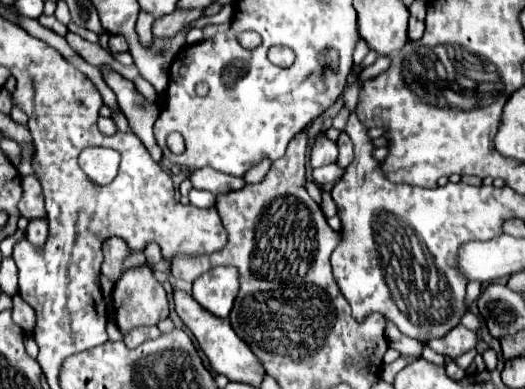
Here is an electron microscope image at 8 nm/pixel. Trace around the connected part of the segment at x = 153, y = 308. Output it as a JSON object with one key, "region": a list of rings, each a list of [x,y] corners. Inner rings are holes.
{"region":[[[137,267],[137,269],[129,269],[121,275],[119,283],[115,283],[113,289],[113,307],[115,307],[115,321],[117,321],[117,329],[121,331],[121,335],[131,333],[131,329],[135,327],[143,327],[143,325],[157,325],[159,321],[167,319],[169,315],[169,303],[167,303],[167,295],[163,285],[153,277],[151,269],[145,267]]]}

